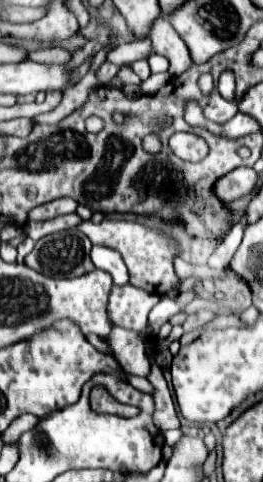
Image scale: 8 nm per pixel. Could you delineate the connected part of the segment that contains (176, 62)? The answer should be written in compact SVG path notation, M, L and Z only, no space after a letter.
M159 18L153 24L149 38L153 42L153 50L169 60L169 76L171 78L181 76L181 72L187 72L187 68L193 66L189 48L181 40L181 36L177 36L177 32L173 30L173 26L167 20Z

